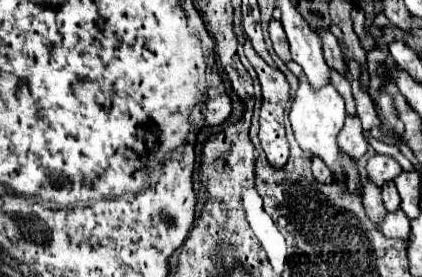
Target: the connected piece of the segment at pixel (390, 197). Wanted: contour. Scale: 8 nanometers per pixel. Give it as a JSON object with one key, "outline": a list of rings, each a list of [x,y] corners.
{"outline":[[[386,181],[386,185],[382,185],[382,199],[384,199],[384,207],[388,211],[396,211],[400,207],[400,197],[398,197],[398,191],[392,181]]]}

